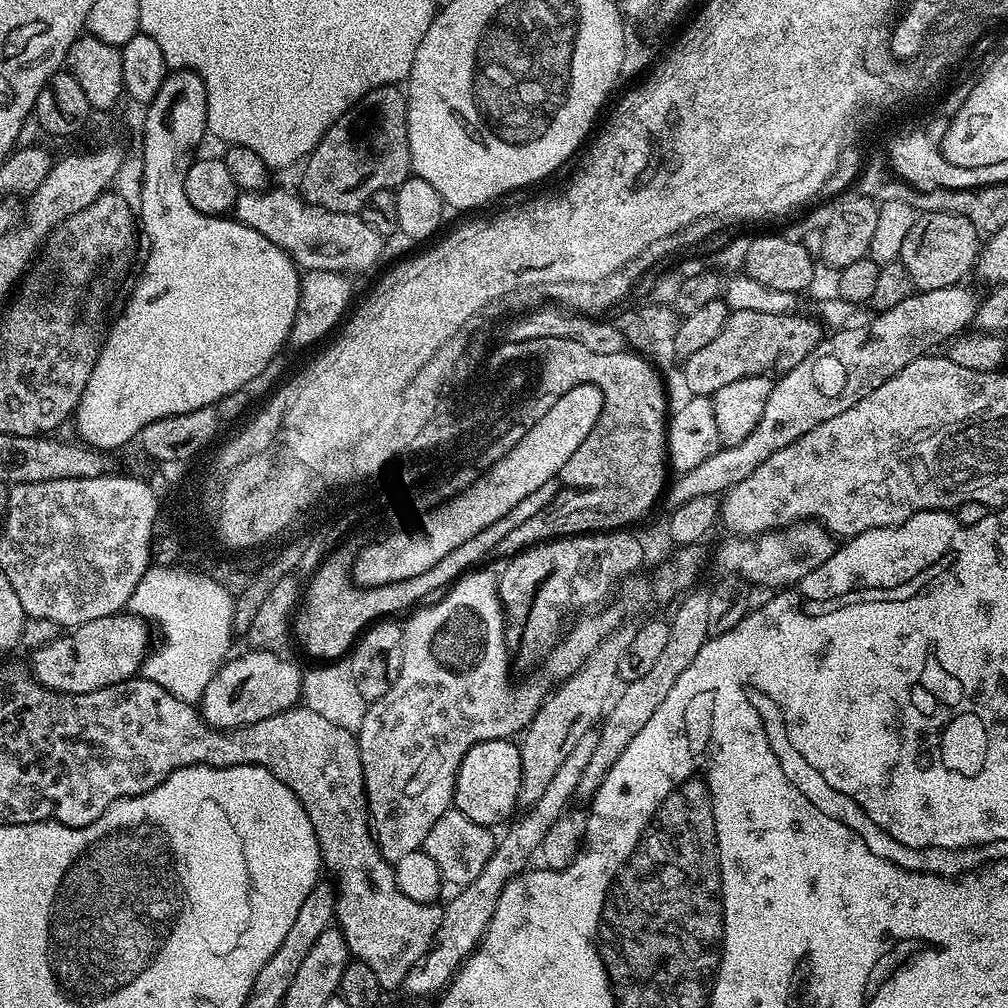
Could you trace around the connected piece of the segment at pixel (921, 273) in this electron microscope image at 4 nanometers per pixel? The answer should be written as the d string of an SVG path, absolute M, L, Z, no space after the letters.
M920 212L910 234L902 242L899 264L906 266L910 282L917 292L942 290L961 283L967 272L976 266L976 257L982 247L981 237L966 218L949 212Z

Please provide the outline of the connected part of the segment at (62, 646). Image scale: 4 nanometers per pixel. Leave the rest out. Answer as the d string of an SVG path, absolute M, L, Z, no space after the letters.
M117 614L98 618L73 627L71 629L72 636L60 634L48 645L42 645L31 653L31 675L44 688L53 688L56 692L92 692L95 688L122 684L125 680L133 679L141 671L144 657L150 648L147 627L149 628L149 625L141 617L131 614Z

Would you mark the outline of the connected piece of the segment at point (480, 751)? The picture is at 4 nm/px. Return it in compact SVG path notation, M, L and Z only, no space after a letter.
M511 739L475 744L462 758L456 775L455 811L479 824L497 826L518 808L521 778L520 749Z

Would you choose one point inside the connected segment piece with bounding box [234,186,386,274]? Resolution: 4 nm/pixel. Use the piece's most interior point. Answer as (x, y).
(319, 240)

